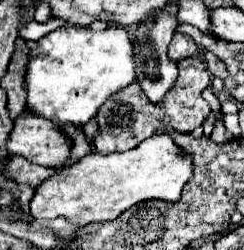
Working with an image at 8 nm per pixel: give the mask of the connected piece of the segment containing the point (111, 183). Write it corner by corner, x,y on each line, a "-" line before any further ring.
157,134
141,142
139,146
125,150
125,152
111,152
111,154
99,154
91,152
89,156
81,158
79,162
65,166
61,174
47,178
43,186
35,188
35,196
31,200
31,214
33,218
57,218
65,216
67,220
85,226
89,222
107,222
119,218
125,210
135,206
137,202
145,200
165,200
165,202
179,202
183,186
191,180
195,166
187,152
183,152
181,146
173,142
169,134

